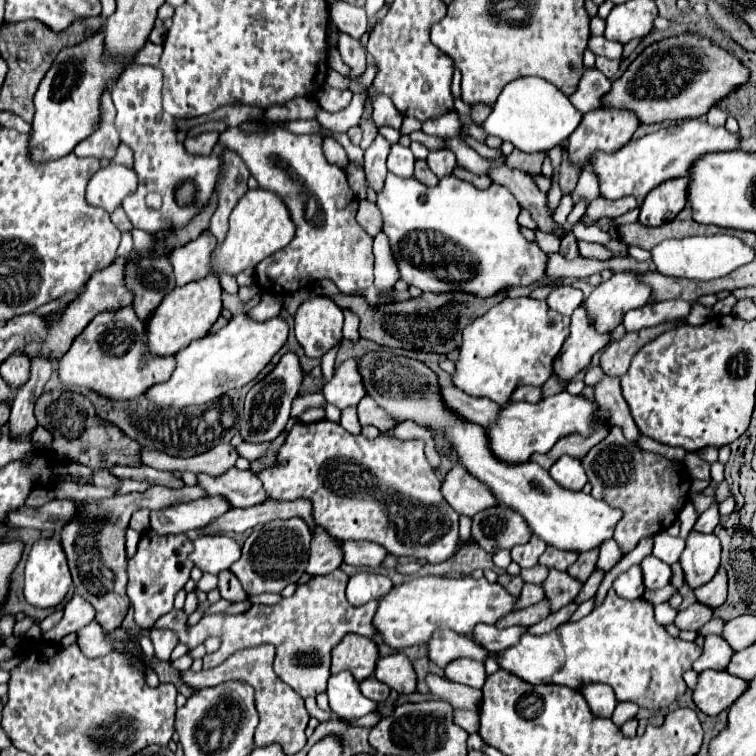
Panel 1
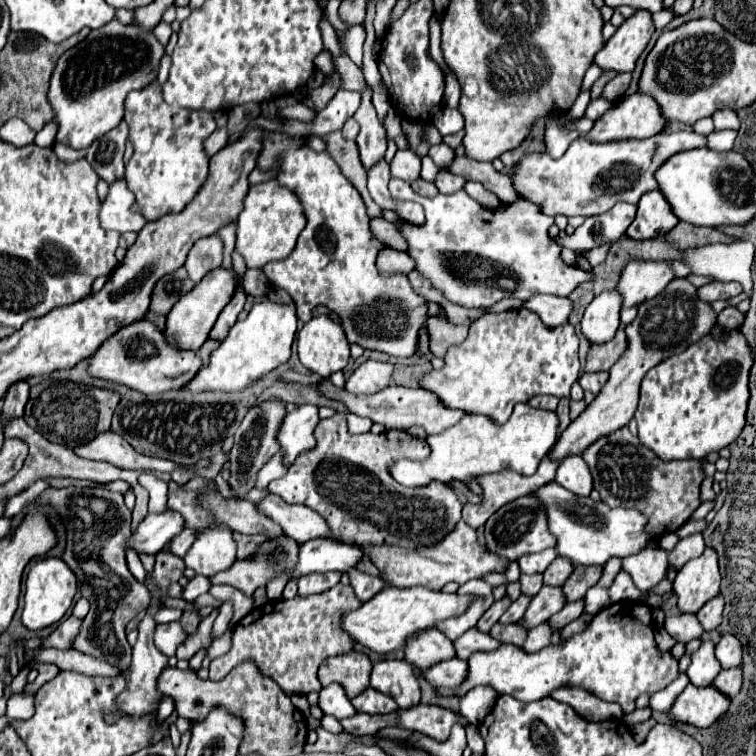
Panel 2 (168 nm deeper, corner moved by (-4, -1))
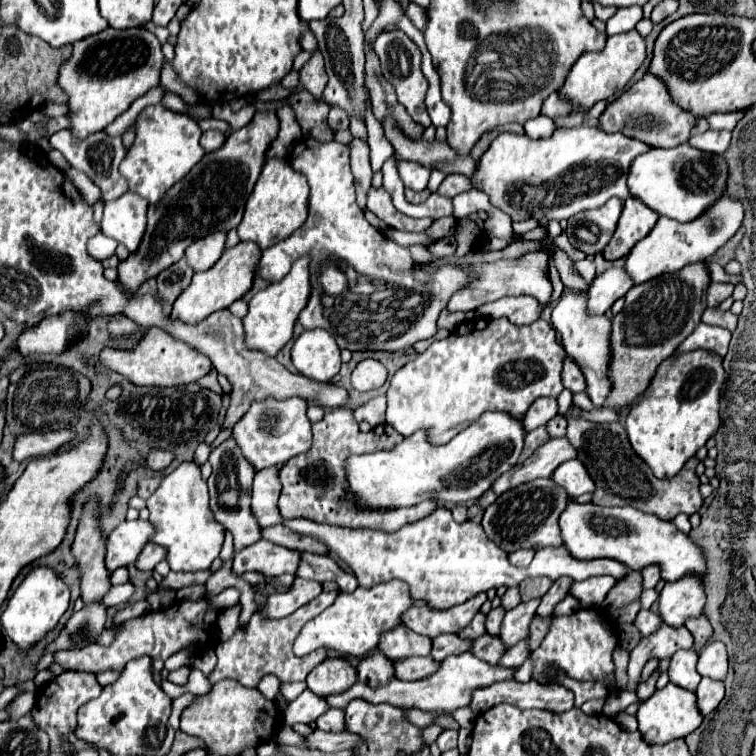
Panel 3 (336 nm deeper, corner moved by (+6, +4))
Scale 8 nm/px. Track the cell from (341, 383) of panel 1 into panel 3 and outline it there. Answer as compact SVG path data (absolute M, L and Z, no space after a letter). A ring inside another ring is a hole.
M373 358L361 360L351 374L351 386L355 390L361 390L361 392L381 388L385 380L387 380L385 366L379 360L373 360Z

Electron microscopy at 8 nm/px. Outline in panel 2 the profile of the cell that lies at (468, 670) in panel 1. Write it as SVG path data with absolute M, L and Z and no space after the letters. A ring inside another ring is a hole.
M447 659L443 663L437 663L425 671L421 671L425 681L429 681L433 687L457 687L463 683L463 677L467 675L467 661L461 659Z

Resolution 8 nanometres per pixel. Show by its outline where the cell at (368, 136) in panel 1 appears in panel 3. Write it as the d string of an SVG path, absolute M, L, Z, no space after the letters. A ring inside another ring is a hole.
M355 138L349 142L351 150L351 172L355 176L355 188L357 188L357 204L365 208L365 192L371 186L371 164L369 164L369 144L367 140Z

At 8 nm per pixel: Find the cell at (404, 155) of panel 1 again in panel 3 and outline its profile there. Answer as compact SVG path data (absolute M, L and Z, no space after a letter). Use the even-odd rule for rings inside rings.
M395 158L397 160L397 170L399 176L403 180L403 184L411 190L423 190L427 188L427 180L429 180L429 168L415 164L411 160L403 160L403 158Z

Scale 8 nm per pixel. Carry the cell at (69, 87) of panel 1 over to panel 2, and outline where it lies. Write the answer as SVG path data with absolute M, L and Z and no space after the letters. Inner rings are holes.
M117 19L91 31L85 41L65 51L57 61L49 87L49 103L59 121L57 141L73 149L85 149L97 137L115 129L123 119L127 93L143 89L157 79L163 55L165 47L159 45L153 31L123 25Z

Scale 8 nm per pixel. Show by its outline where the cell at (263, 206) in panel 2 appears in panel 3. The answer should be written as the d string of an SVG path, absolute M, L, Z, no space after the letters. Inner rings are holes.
M271 158L265 162L261 176L245 204L243 220L237 226L237 234L241 242L255 242L261 250L277 244L279 240L287 238L293 234L307 216L307 196L309 196L309 186L303 174L293 172L289 168L287 160Z

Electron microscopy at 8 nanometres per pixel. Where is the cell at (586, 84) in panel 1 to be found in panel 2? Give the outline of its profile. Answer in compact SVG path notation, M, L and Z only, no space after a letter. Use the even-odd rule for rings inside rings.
M599 97L599 99L593 99L591 103L589 103L589 107L587 107L587 117L591 119L591 121L597 121L607 109L611 108L611 103L605 99L605 97Z

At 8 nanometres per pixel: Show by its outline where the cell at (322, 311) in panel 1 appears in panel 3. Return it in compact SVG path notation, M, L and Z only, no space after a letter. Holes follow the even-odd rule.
M323 328L303 330L291 348L291 360L303 376L329 382L341 368L337 342Z

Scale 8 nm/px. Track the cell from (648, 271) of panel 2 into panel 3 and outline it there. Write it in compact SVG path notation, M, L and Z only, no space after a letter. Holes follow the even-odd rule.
M727 194L709 208L701 218L693 222L675 222L671 218L659 218L655 228L635 244L635 248L629 252L625 260L625 272L633 280L633 284L643 284L651 278L657 278L667 272L679 272L683 266L691 262L707 260L719 246L723 246L741 226L743 220L743 208L741 202L731 200Z

